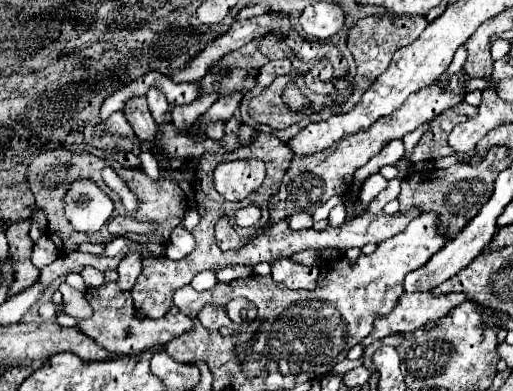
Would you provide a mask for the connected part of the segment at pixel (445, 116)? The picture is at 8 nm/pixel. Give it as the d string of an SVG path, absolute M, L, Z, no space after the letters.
M452 109L440 113L440 117L432 121L430 131L418 141L414 149L414 161L428 161L450 155L452 153L448 147L450 129L452 129Z

